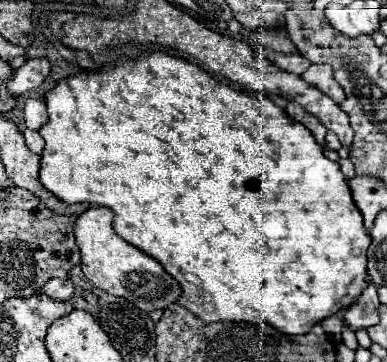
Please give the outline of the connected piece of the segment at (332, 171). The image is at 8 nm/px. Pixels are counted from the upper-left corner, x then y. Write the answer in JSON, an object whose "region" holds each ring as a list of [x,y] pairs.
{"region":[[[148,51],[146,55],[122,57],[116,63],[108,63],[96,71],[80,71],[60,79],[46,93],[46,107],[48,121],[40,127],[40,135],[46,141],[40,159],[42,185],[64,203],[72,205],[86,201],[90,205],[112,209],[114,231],[150,257],[154,255],[154,259],[180,281],[182,297],[178,303],[194,311],[198,317],[202,317],[202,321],[268,323],[280,331],[286,331],[288,335],[304,335],[314,323],[320,323],[340,309],[346,309],[366,287],[366,251],[370,247],[370,235],[362,225],[362,215],[352,201],[352,193],[340,165],[326,159],[314,135],[310,135],[302,123],[288,119],[286,111],[276,107],[268,97],[250,97],[244,91],[236,91],[230,85],[220,83],[186,59],[172,57],[164,51]]]}

